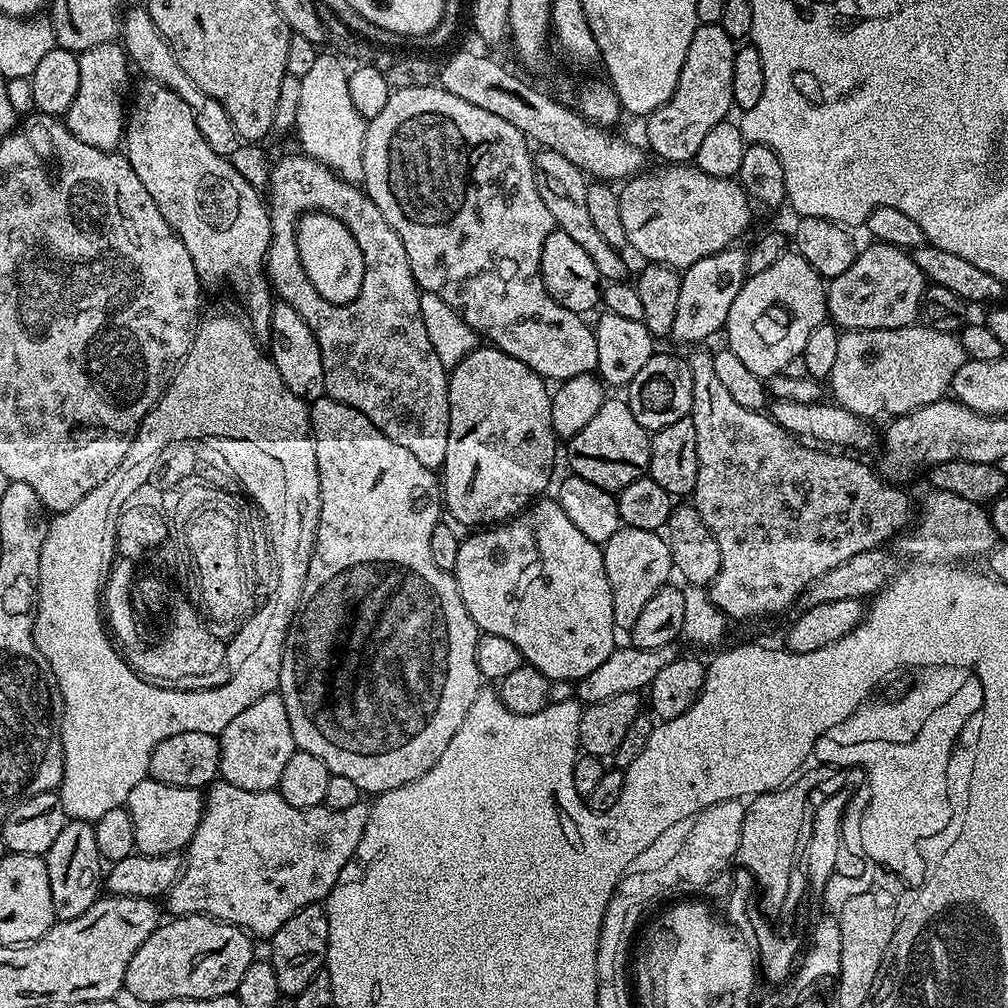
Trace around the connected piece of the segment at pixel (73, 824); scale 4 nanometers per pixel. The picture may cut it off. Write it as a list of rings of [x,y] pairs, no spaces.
[[[69,820],[46,857],[50,874],[50,894],[54,902],[56,920],[78,918],[102,895],[102,861],[98,842],[94,842],[94,827],[87,820]]]

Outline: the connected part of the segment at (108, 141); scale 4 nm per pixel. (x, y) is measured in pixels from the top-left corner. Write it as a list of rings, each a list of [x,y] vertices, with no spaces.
[[[113,42],[79,53],[79,58],[78,94],[74,94],[74,102],[70,102],[70,110],[66,114],[68,129],[74,138],[86,142],[86,146],[94,146],[103,152],[119,149],[124,138],[126,101],[130,96],[128,53],[119,43]]]

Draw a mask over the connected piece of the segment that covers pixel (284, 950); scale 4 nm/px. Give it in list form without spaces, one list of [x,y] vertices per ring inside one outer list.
[[[311,904],[298,910],[270,938],[270,963],[285,997],[296,997],[306,987],[306,982],[310,982],[310,978],[314,978],[314,974],[318,974],[329,959],[332,925],[329,913],[322,909],[320,904]]]

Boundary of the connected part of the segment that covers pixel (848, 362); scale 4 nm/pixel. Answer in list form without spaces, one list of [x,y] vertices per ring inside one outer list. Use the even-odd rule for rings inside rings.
[[[920,322],[904,328],[844,330],[838,338],[830,396],[836,404],[865,421],[875,421],[875,416],[895,418],[945,399],[954,374],[968,360],[959,335],[934,330]]]

